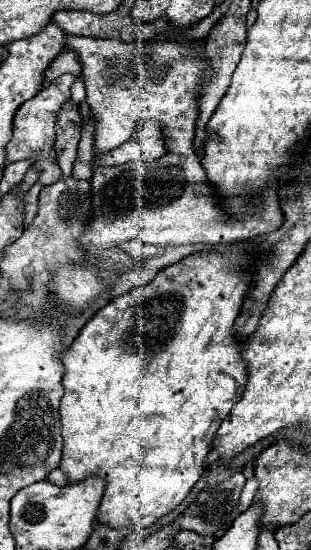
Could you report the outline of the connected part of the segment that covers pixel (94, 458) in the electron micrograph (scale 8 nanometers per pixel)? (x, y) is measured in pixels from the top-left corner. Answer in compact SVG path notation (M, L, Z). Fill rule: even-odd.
M233 241L233 243L221 243L217 249L211 251L201 251L193 253L157 273L157 277L143 287L137 287L133 291L127 291L125 295L119 295L111 299L105 307L101 307L79 331L71 347L63 355L65 363L65 375L63 375L63 387L65 395L61 399L61 431L63 431L63 459L61 459L61 469L67 473L71 483L77 483L89 475L103 477L107 481L105 495L99 505L99 521L109 525L109 527L135 527L135 529L145 529L153 525L159 517L165 513L173 511L191 491L191 487L199 481L203 469L205 469L205 459L207 453L211 451L213 437L221 425L221 421L229 415L231 407L241 399L247 383L247 363L241 357L243 343L233 335L233 323L239 315L239 309L245 301L245 291L249 291L251 283L251 257L253 257L253 245L251 241Z

